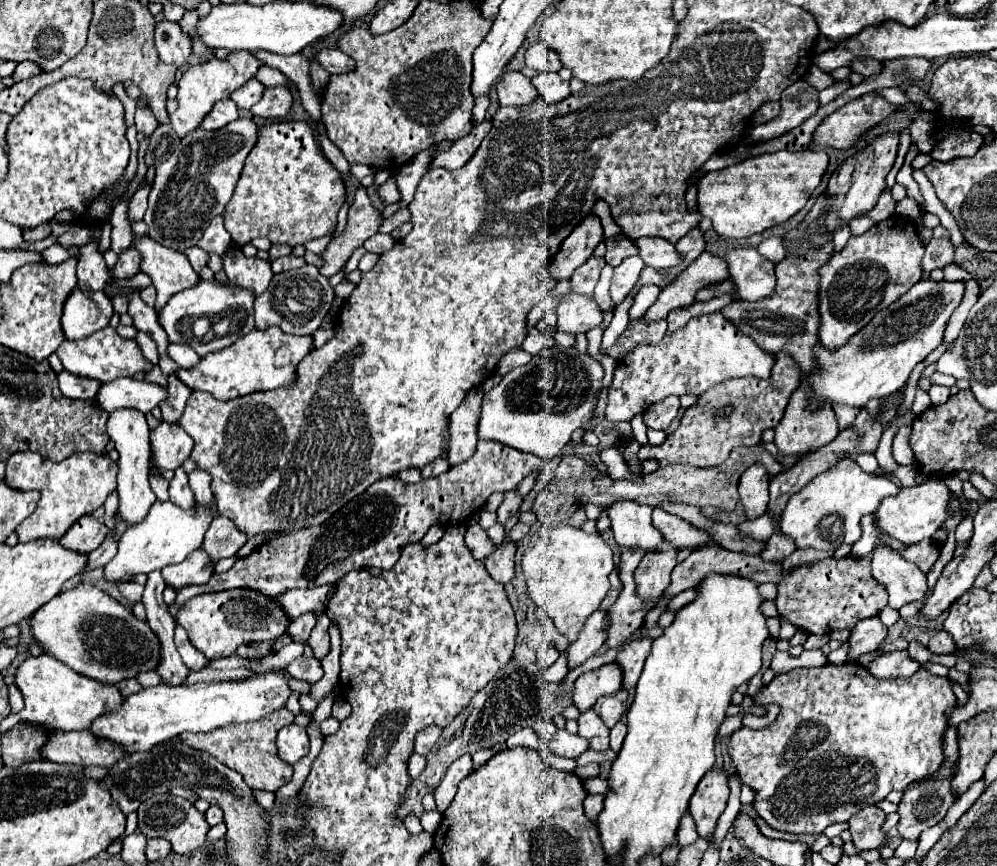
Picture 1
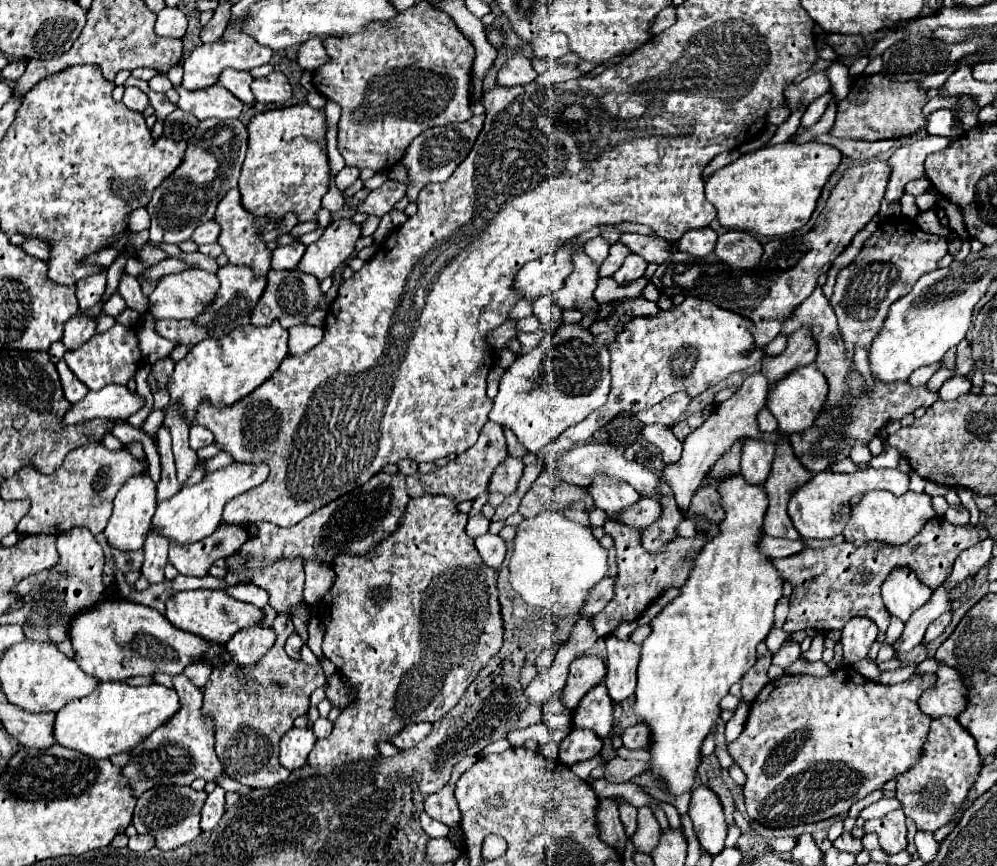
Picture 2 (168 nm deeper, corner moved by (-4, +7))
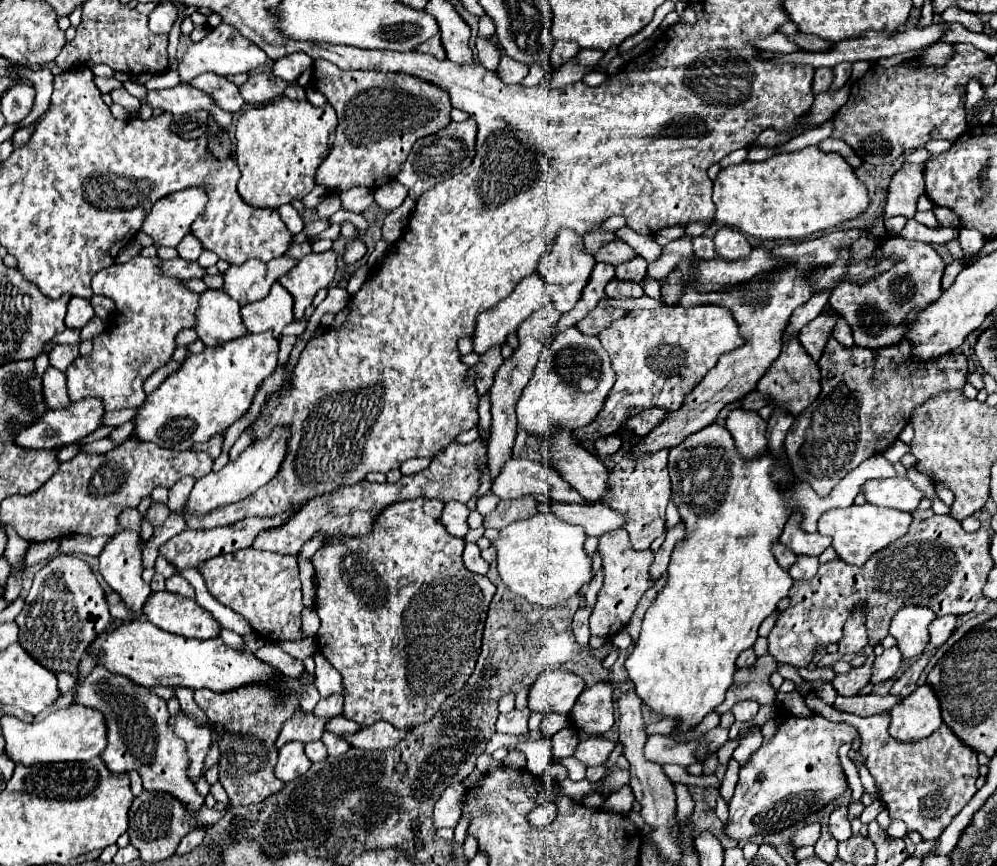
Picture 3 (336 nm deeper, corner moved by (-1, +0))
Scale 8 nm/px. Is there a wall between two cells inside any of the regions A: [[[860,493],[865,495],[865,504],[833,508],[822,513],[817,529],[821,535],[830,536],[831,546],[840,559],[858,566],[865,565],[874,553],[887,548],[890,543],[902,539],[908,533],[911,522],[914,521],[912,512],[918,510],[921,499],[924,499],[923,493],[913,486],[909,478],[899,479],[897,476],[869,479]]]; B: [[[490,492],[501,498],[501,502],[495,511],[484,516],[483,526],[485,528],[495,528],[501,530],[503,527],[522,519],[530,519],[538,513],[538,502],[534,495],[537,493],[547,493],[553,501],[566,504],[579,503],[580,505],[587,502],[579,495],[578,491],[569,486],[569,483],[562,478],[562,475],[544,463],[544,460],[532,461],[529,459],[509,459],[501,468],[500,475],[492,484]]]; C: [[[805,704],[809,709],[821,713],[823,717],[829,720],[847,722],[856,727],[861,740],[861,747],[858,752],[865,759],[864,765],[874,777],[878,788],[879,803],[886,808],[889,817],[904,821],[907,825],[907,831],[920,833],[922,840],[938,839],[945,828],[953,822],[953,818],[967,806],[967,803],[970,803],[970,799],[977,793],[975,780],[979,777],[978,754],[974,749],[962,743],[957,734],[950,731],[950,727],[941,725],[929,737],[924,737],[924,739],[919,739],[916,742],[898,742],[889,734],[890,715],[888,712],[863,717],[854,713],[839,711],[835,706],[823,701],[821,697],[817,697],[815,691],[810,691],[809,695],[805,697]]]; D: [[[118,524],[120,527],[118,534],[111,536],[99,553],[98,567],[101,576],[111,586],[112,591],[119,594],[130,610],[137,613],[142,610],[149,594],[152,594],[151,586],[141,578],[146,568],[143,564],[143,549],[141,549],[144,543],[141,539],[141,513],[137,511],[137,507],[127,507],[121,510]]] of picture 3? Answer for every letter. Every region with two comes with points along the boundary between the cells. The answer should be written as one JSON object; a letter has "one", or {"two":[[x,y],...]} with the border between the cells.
{"A":{"two":[[867,502],[889,507],[911,513]]},"B":{"two":[[533,496],[526,495],[502,500]]},"C":"one","D":"one"}

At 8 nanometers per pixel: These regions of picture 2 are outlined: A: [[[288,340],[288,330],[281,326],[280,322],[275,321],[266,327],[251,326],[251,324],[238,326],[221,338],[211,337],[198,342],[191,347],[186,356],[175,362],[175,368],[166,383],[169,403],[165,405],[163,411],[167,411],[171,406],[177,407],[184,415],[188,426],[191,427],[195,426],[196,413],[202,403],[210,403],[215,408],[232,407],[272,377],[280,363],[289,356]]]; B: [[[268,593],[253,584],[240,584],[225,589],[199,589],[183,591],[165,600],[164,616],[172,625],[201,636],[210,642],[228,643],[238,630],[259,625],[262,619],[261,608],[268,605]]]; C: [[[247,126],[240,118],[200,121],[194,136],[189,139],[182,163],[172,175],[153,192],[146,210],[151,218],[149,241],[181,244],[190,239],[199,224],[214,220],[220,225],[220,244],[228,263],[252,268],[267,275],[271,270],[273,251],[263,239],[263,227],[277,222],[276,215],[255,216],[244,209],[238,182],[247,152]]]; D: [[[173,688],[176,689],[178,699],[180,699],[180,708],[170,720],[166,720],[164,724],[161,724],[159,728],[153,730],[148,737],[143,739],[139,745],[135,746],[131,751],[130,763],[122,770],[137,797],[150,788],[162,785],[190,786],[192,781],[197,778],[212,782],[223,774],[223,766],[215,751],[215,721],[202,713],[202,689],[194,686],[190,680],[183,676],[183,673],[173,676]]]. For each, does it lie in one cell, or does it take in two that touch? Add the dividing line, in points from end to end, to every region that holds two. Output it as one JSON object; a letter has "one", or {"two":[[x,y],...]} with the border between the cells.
{"A":"one","B":{"two":[[223,590],[230,596],[247,603],[249,602],[260,609]]},"C":{"two":[[237,187],[231,187],[223,195],[216,205],[212,219]]},"D":"one"}

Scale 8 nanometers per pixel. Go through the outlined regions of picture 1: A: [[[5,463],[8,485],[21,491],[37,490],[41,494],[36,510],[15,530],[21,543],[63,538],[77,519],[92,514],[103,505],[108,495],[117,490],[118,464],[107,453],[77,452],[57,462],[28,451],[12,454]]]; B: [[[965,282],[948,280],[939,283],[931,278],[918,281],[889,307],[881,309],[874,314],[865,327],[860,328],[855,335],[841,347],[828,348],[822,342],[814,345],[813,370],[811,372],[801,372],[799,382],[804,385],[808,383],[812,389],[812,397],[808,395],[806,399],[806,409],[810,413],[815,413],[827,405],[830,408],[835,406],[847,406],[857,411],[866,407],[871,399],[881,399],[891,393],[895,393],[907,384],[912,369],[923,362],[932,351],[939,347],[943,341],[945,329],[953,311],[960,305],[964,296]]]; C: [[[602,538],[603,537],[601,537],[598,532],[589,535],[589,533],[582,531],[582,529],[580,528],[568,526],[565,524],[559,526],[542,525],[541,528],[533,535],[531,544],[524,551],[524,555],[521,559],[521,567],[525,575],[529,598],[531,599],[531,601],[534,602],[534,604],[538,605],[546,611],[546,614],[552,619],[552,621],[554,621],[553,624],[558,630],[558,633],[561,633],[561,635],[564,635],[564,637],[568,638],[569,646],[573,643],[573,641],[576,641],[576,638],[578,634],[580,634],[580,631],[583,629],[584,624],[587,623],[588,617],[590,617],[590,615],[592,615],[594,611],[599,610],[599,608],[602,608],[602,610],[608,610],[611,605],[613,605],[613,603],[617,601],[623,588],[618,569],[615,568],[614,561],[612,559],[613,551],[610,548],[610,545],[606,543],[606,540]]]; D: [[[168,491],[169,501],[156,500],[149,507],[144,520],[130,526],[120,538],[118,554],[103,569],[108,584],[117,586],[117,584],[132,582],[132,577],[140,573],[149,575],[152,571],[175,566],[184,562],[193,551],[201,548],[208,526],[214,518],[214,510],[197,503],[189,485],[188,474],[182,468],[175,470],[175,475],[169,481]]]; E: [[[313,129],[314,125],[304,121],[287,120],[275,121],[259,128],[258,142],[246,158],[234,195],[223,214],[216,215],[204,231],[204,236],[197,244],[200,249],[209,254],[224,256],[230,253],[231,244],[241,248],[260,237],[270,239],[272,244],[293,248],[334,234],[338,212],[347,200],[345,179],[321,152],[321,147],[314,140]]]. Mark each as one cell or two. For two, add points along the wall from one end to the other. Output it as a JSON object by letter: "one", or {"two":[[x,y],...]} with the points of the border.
{"A":"one","B":"one","C":{"two":[[614,567],[609,572],[609,588],[599,604],[600,607]]},"D":{"two":[[169,501],[184,509],[192,509],[197,503]]},"E":{"two":[[223,214],[224,223],[233,243]]}}

